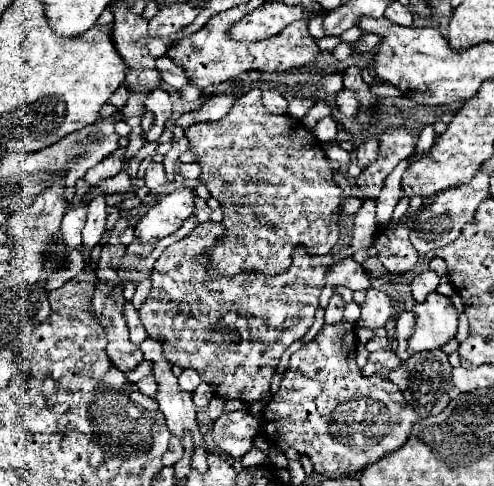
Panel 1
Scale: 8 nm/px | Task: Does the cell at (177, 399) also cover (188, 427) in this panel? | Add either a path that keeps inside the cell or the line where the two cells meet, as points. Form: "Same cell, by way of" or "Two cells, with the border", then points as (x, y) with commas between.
Same cell, by way of (182, 413)

